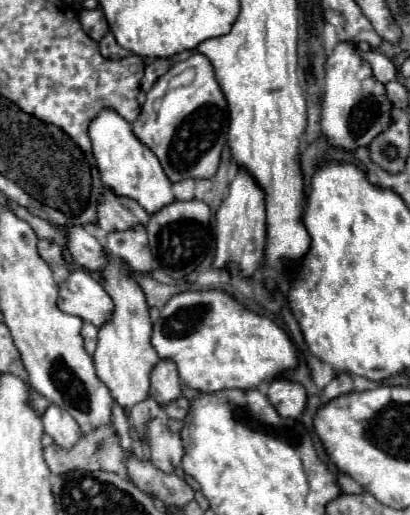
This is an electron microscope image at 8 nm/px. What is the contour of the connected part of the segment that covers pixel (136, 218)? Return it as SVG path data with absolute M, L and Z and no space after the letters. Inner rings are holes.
M109 188L97 198L97 223L82 225L87 233L96 238L95 233L111 230L127 230L135 224L147 224L149 214L131 198L117 196ZM95 232L95 233L94 233ZM94 234L94 235L93 235Z

